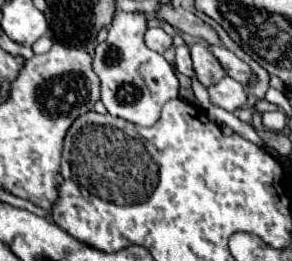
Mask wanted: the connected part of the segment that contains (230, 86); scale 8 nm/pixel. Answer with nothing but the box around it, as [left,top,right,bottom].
[208,77,246,111]

